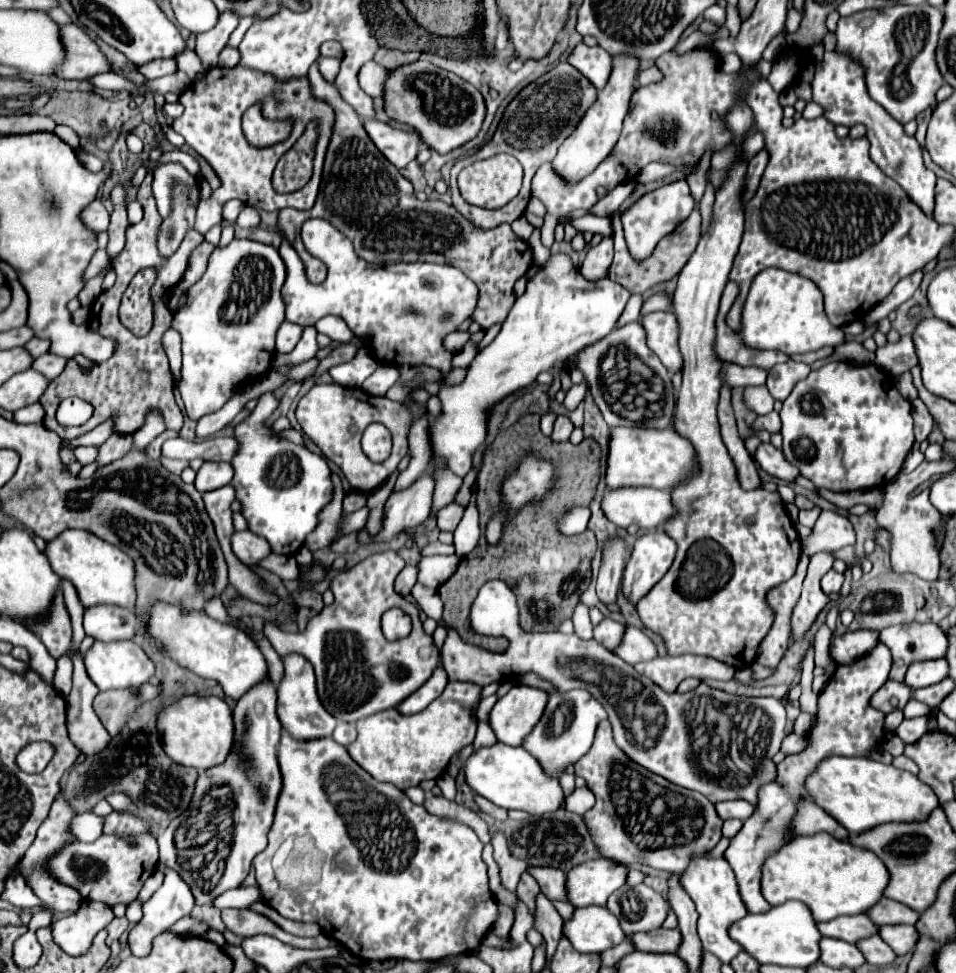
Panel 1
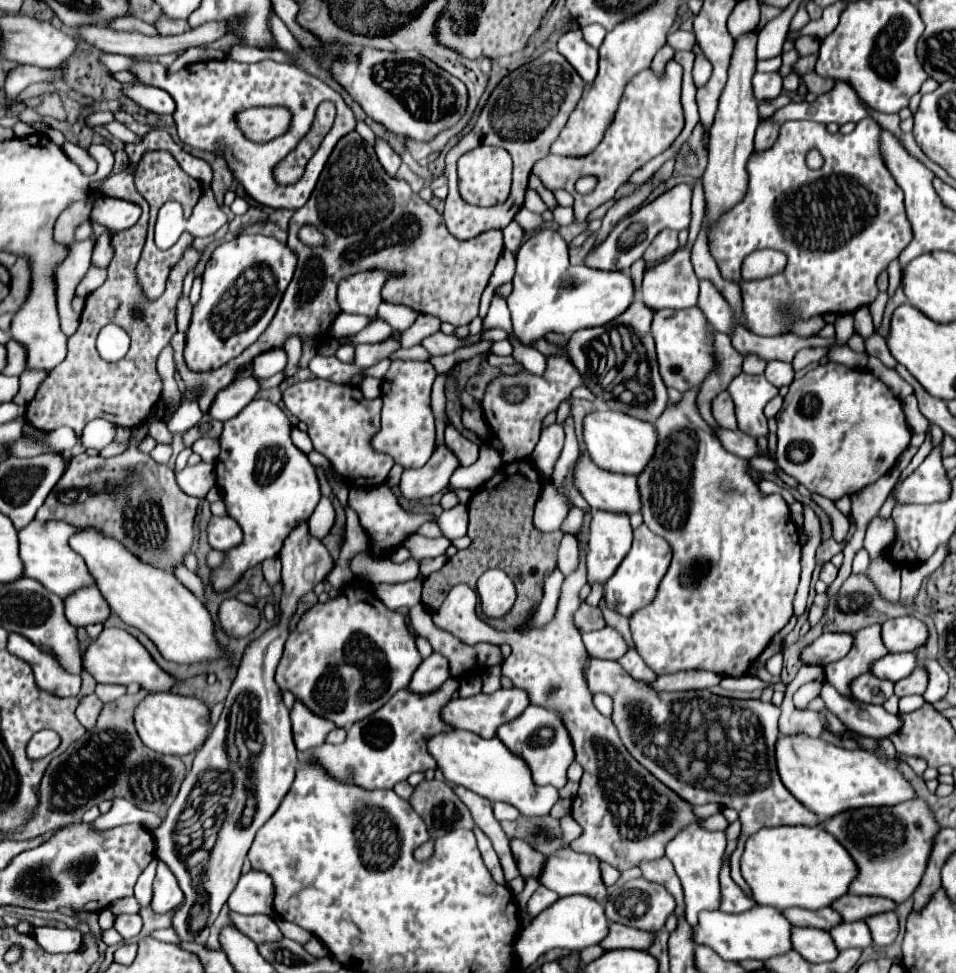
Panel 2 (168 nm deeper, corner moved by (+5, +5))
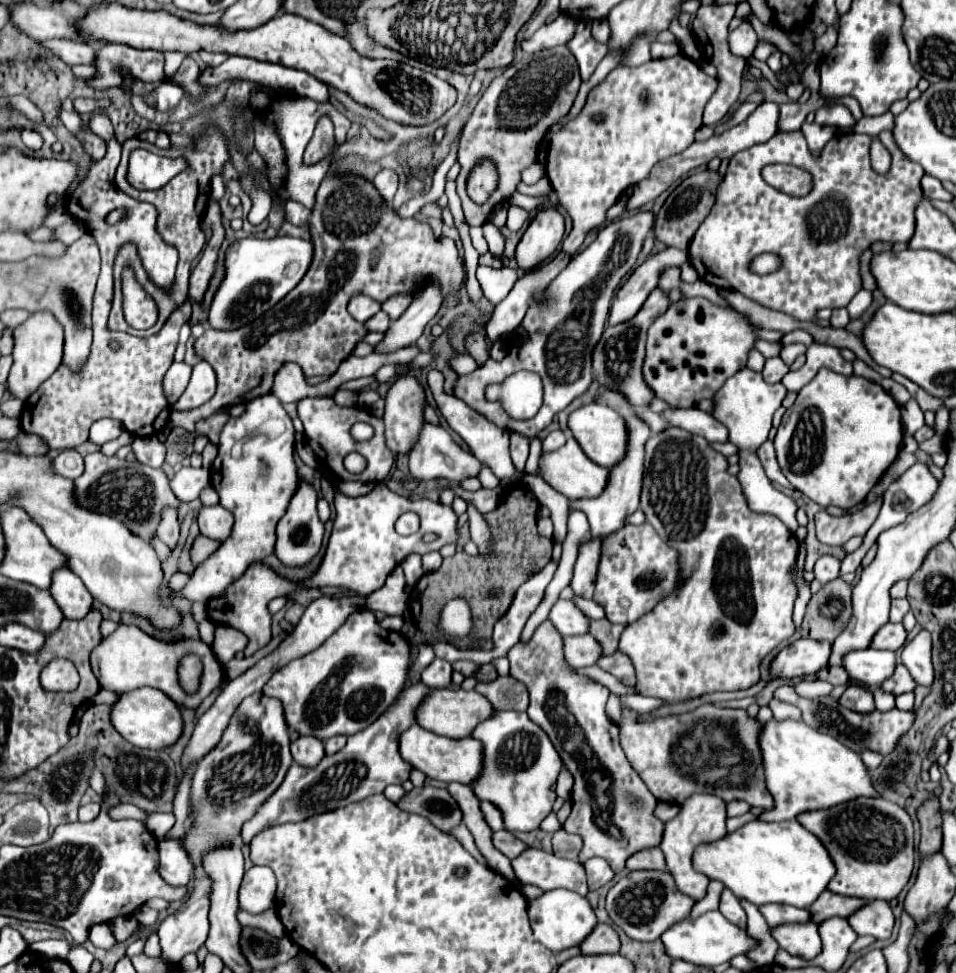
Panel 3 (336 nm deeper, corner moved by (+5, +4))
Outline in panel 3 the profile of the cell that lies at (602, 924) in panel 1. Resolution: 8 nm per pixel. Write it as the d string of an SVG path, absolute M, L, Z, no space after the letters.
M549 890L543 892L539 898L529 902L529 920L531 920L531 928L535 938L545 944L549 950L559 952L571 946L579 946L587 934L591 934L591 930L597 926L597 916L591 908L591 904L587 902L587 898L571 892L571 890Z

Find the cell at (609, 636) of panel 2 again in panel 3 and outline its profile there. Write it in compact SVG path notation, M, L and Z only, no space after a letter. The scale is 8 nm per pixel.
M589 634L565 638L563 650L565 650L563 654L567 656L567 664L569 664L571 668L593 666L593 664L599 660L599 656L601 656L601 646L599 646L597 640L591 638Z

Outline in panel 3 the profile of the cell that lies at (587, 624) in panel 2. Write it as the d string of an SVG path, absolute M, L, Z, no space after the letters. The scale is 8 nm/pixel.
M557 600L549 612L549 622L561 636L587 634L589 628L589 620L571 600Z

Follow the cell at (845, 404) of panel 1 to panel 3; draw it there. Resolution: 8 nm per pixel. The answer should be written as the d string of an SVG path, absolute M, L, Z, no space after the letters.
M821 368L819 374L799 390L791 412L785 412L775 436L775 452L785 478L795 490L823 508L851 508L867 498L881 474L893 464L901 448L901 438L901 408L891 394L863 376L843 376L829 368Z

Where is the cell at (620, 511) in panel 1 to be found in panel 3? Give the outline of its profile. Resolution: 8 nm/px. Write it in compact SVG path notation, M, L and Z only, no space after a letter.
M573 436L567 438L567 444L561 446L555 452L543 452L539 458L539 476L557 492L561 492L563 496L567 496L569 500L575 498L593 498L599 496L607 484L607 468L597 466L595 462L591 462L583 450L579 448L579 444L575 442Z

